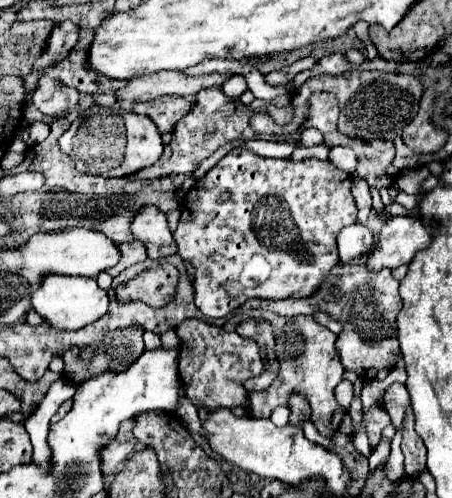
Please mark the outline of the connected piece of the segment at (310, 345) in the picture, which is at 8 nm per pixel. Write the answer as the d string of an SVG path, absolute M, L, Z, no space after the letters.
M239 310L225 324L225 330L235 330L243 320L251 320L251 318L267 320L273 326L279 374L267 390L253 392L253 394L249 392L249 398L247 398L249 414L255 418L269 418L277 406L287 406L291 392L301 392L311 404L311 410L313 410L311 420L313 420L315 428L319 430L319 434L329 438L339 428L339 422L345 416L345 412L341 410L341 406L337 404L335 394L333 394L333 388L341 382L341 374L345 372L345 368L339 360L339 352L335 348L337 336L331 330L327 330L325 326L321 326L319 322L315 322L315 318L311 318L311 316L289 316L287 318L287 316L273 314L269 310Z

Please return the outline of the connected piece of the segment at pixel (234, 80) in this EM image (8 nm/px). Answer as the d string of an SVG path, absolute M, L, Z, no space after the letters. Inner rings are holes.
M234 75L221 86L225 95L230 98L239 98L248 89L246 80L242 75Z

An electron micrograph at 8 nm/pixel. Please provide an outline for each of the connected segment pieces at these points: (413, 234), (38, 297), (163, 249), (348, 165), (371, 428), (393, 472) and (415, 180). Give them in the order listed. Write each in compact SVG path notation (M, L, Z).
M417 214L397 216L385 222L375 238L375 248L365 258L365 268L377 272L383 268L397 268L409 264L411 258L431 244L431 228L423 226Z
M47 274L41 280L41 288L33 292L31 296L33 310L43 316L47 324L59 330L79 330L95 320L99 320L109 306L107 292L97 286L93 278L81 278L81 276L59 276L59 274Z
M155 206L139 210L139 216L135 216L135 222L131 222L131 232L145 244L149 258L153 260L177 252L171 230L167 228L167 218Z
M335 146L329 152L329 162L333 162L339 170L347 172L347 174L355 174L357 168L357 156L351 148L347 146Z
M383 408L365 410L365 426L367 426L367 436L369 436L371 448L377 448L383 428L389 426L389 424L391 424L391 418L389 418L387 410L383 410Z
M397 432L393 442L391 442L391 456L389 456L389 460L385 464L385 470L383 470L383 474L389 482L397 482L399 478L403 478L403 452L399 448L401 438L403 438L403 434Z
M423 166L423 168L415 168L415 170L405 170L397 176L397 184L403 192L407 194L413 194L413 196L419 196L421 192L421 184L423 180L429 176L429 170Z

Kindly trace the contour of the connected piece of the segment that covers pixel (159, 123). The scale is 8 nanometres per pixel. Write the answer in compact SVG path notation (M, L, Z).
M161 96L151 102L139 102L135 104L133 112L135 114L145 114L149 116L159 132L171 132L175 128L175 122L179 122L189 110L191 110L191 100L181 98L181 96Z

